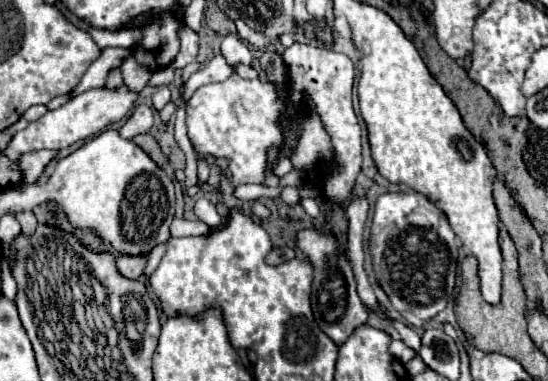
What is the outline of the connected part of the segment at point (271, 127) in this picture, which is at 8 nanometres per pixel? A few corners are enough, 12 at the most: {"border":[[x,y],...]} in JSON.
{"border":[[230,75],[186,105],[198,153],[230,159],[236,187],[262,183],[286,103]]}

